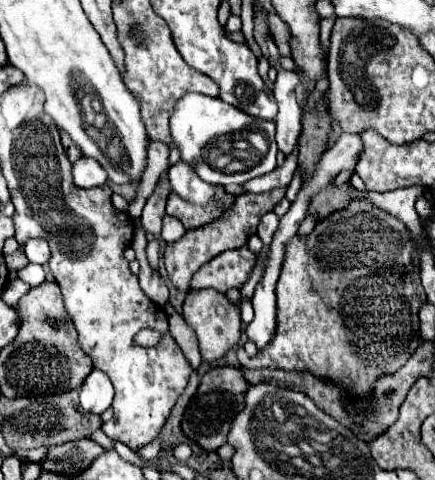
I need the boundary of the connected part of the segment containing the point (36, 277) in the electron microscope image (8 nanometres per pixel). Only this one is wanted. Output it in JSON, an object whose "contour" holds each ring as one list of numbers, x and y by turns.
{"contour":[[28,264,26,268,18,270,18,278,24,280,24,282,28,282,30,286,38,286,38,284,42,284,46,280,46,274,44,274,44,268,42,266]]}

